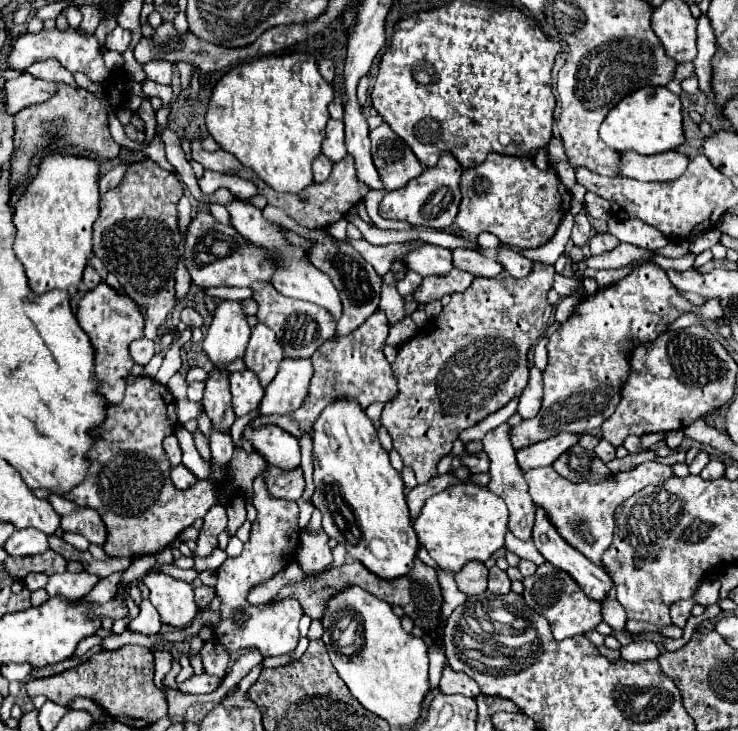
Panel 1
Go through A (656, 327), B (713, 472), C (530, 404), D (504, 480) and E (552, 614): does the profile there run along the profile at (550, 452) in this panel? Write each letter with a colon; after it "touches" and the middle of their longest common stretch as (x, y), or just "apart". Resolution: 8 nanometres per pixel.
A: touches (550, 437)
B: apart
C: apart
D: touches (518, 463)
E: apart

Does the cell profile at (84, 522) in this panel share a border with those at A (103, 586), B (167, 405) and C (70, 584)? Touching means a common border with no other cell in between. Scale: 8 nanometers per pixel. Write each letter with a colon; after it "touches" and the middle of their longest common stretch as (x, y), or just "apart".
A: apart
B: touches (101, 519)
C: apart

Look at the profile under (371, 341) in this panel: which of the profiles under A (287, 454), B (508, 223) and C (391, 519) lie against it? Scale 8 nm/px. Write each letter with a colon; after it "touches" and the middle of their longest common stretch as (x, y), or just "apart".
A: touches (278, 426)
B: apart
C: touches (334, 399)

